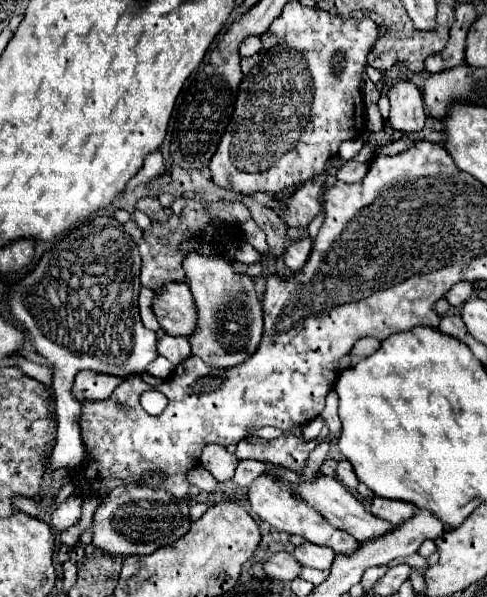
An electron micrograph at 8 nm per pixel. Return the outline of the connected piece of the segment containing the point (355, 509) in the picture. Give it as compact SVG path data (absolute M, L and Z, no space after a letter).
M265 471L265 475L267 475L269 479L273 479L273 481L279 481L279 483L283 481L285 485L293 487L293 493L295 493L301 501L305 501L305 505L309 505L311 509L319 511L325 519L329 519L329 521L331 521L333 525L337 525L339 529L351 533L353 537L357 537L357 541L361 541L361 543L365 543L365 541L369 541L369 539L373 539L373 537L379 537L379 535L387 533L389 529L393 529L387 521L373 517L373 515L353 497L353 493L351 493L343 483L339 483L335 477L329 477L329 475L321 475L321 473L319 473L313 481L289 483L289 481L285 481L283 477L275 475L273 471Z

